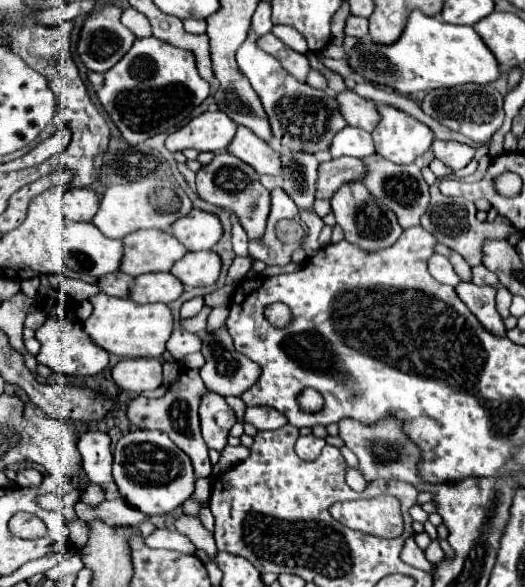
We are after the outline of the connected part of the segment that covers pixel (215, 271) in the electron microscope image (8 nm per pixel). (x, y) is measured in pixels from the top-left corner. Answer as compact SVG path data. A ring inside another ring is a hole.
M214 251L186 253L176 265L172 265L172 275L178 277L186 287L206 287L216 283L220 275L220 257Z

